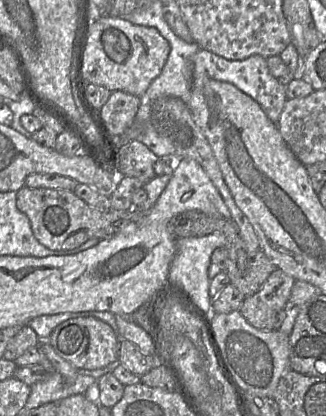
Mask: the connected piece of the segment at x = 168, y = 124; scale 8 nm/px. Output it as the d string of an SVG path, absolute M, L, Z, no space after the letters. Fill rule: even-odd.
M161 97L155 100L152 104L149 123L159 134L166 135L170 138L174 147L173 155L176 156L177 159L193 159L201 165L219 194L222 196L230 211L231 219L236 224L242 240L251 250L260 250L261 248L258 236L248 218L237 206L231 191L225 182L213 150L205 135L196 125L188 105L182 99L177 97Z

